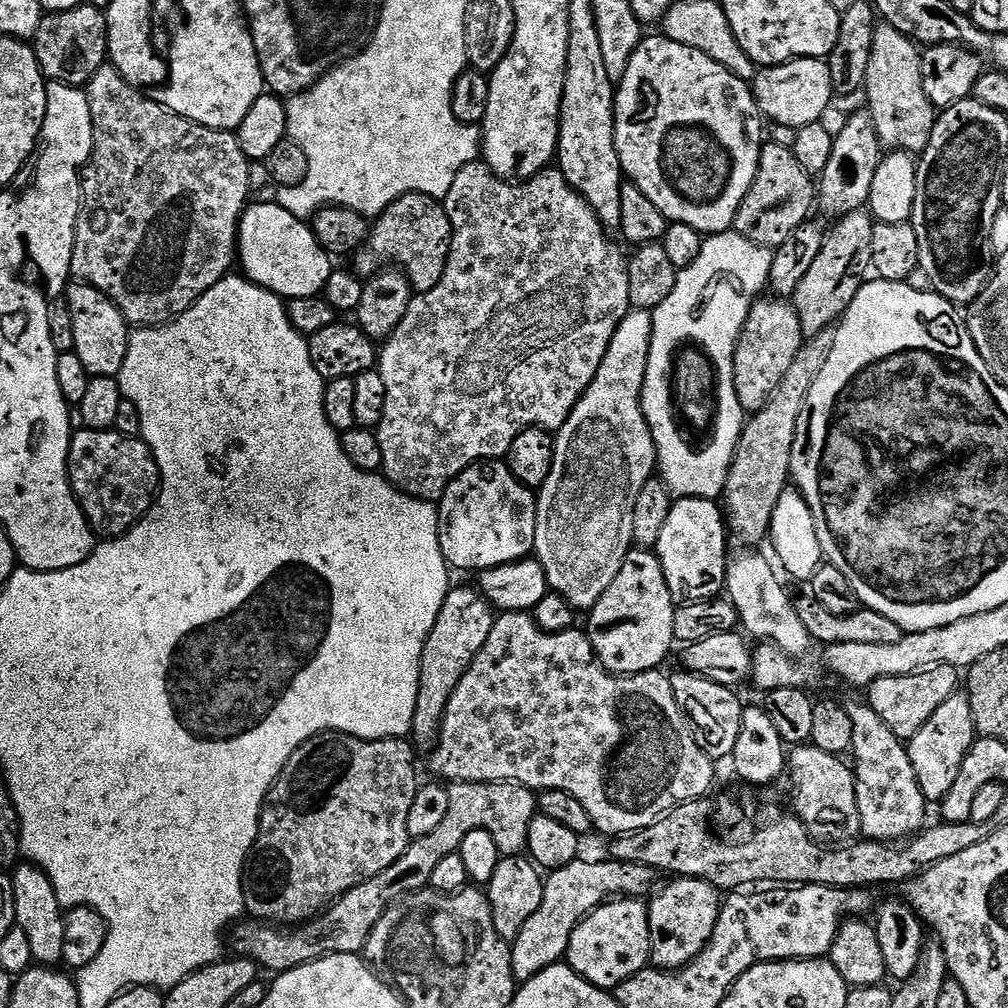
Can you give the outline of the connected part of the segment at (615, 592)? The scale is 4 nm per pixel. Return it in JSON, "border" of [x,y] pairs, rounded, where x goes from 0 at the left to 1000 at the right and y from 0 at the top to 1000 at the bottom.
{"border":[[[650,547],[624,548],[621,558],[617,558],[617,565],[613,565],[613,573],[605,577],[601,589],[597,589],[582,608],[581,630],[595,660],[609,671],[652,666],[671,635],[669,609],[672,602]]]}

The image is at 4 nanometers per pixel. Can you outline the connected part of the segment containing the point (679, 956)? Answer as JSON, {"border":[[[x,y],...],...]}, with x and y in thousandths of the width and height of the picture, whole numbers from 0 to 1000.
{"border":[[[673,869],[662,875],[664,877],[660,881],[650,882],[641,897],[645,919],[645,956],[658,964],[672,964],[700,942],[708,927],[708,919],[712,919],[716,885],[704,875],[684,869]]]}

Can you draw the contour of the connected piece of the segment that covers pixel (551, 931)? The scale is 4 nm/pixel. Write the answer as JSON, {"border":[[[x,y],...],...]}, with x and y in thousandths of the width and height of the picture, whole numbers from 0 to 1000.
{"border":[[[573,851],[565,855],[565,859],[549,861],[543,866],[538,899],[530,903],[529,909],[522,914],[522,919],[518,919],[518,927],[514,927],[514,931],[506,937],[508,961],[513,973],[519,974],[530,970],[546,957],[557,955],[563,946],[565,927],[569,927],[573,918],[590,901],[612,891],[642,890],[652,876],[650,873],[653,869],[648,862],[633,859],[629,855],[613,855],[606,851],[579,852]]]}

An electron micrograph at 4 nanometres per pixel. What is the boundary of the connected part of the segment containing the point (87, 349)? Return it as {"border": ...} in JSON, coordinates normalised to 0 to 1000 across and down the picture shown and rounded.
{"border":[[[78,280],[65,290],[65,303],[73,320],[73,347],[90,374],[116,374],[124,359],[130,326],[122,312],[97,287]]]}

